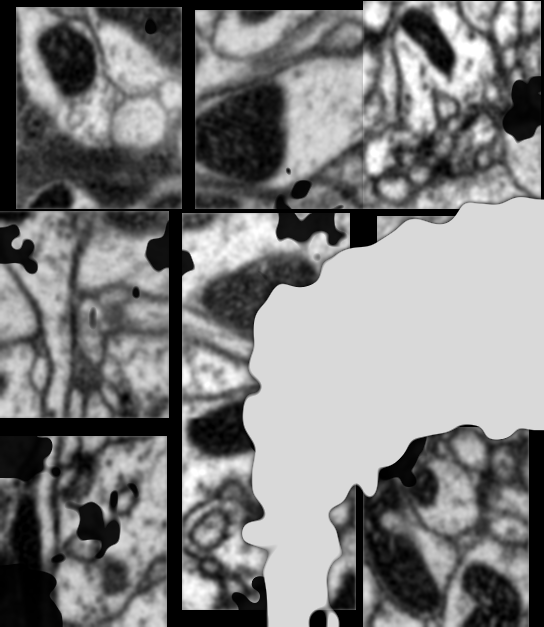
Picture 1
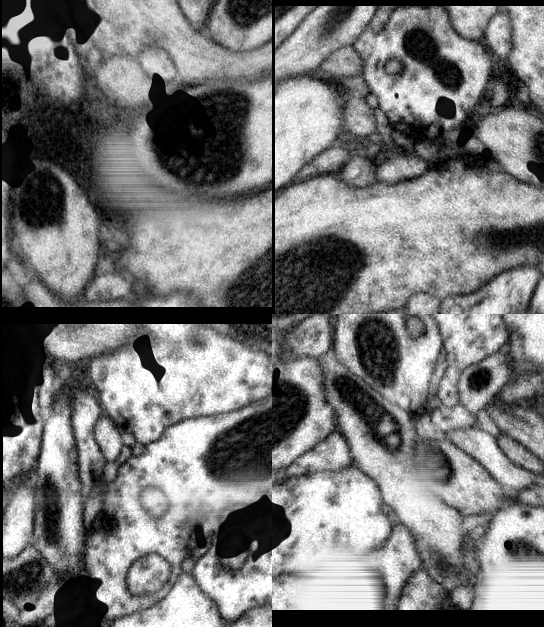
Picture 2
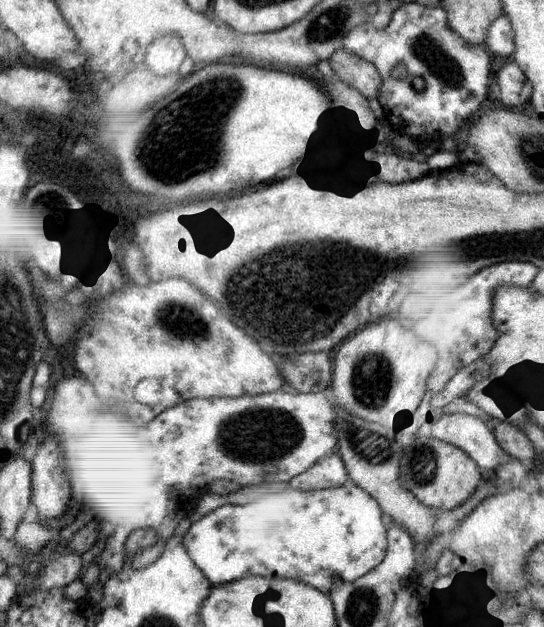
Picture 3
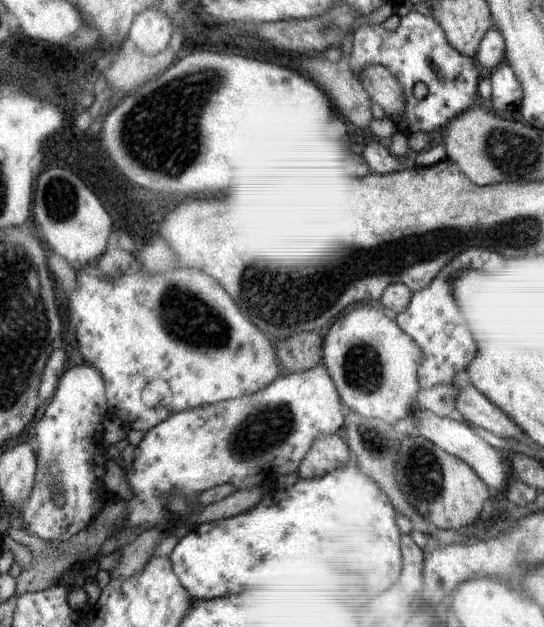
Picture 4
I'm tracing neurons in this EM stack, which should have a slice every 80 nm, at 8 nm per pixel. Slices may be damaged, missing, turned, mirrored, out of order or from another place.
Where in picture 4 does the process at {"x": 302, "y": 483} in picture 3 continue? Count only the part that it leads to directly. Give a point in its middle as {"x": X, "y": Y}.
{"x": 329, "y": 453}

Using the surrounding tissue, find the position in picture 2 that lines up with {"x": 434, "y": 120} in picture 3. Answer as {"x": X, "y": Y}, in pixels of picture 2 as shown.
{"x": 428, "y": 114}

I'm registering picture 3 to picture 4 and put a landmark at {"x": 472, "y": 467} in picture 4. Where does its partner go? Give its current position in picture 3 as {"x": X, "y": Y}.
{"x": 462, "y": 449}

